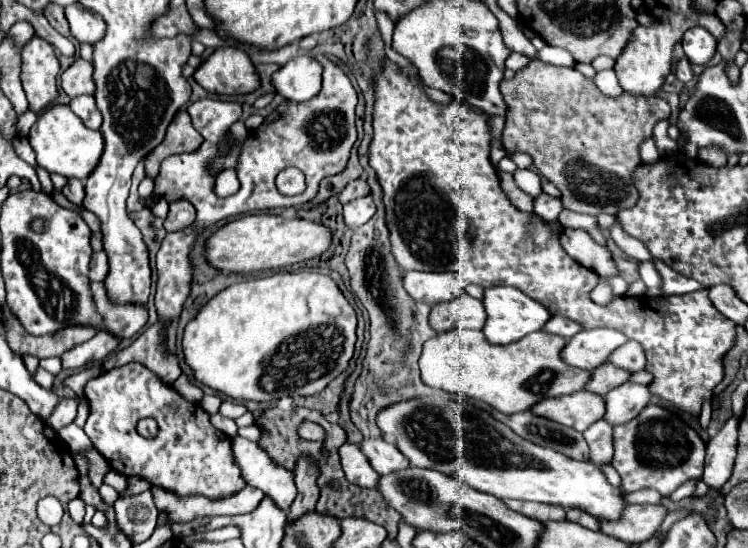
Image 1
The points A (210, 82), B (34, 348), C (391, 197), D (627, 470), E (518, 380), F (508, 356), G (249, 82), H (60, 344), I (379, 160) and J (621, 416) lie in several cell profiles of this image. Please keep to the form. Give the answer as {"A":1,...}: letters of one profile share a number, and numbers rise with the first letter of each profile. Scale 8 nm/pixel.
{"A":1,"B":2,"C":3,"D":4,"E":5,"F":5,"G":1,"H":2,"I":3,"J":6}

